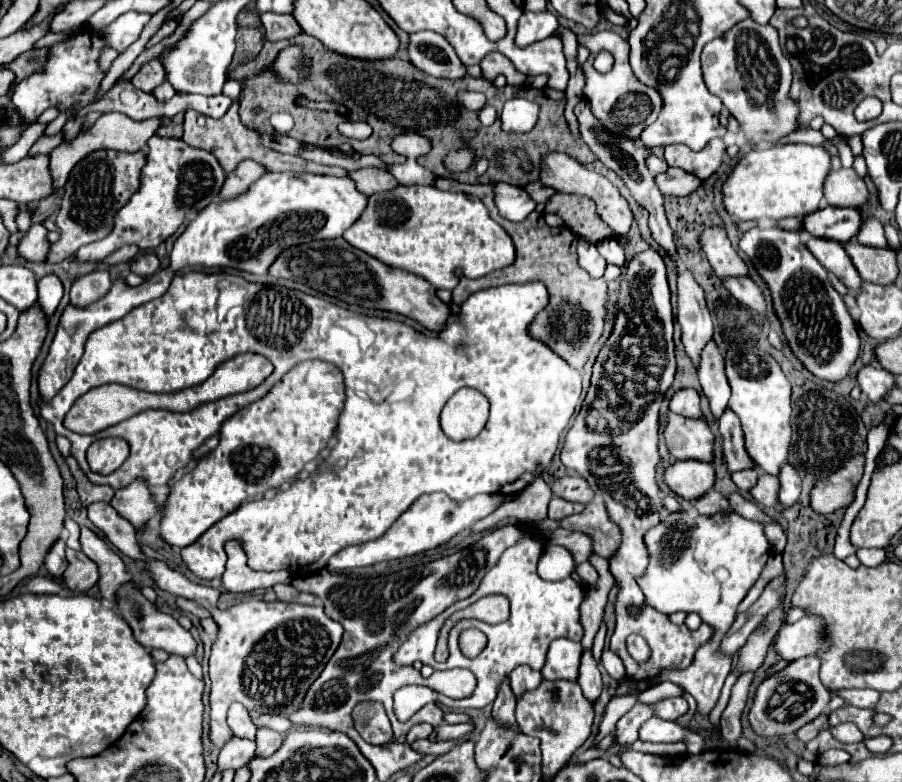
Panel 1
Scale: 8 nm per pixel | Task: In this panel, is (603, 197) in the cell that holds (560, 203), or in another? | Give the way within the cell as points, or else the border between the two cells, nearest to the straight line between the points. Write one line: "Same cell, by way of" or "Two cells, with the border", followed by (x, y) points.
Two cells, with the border (587, 198), (593, 200), (597, 205), (597, 214), (611, 228), (613, 237)

